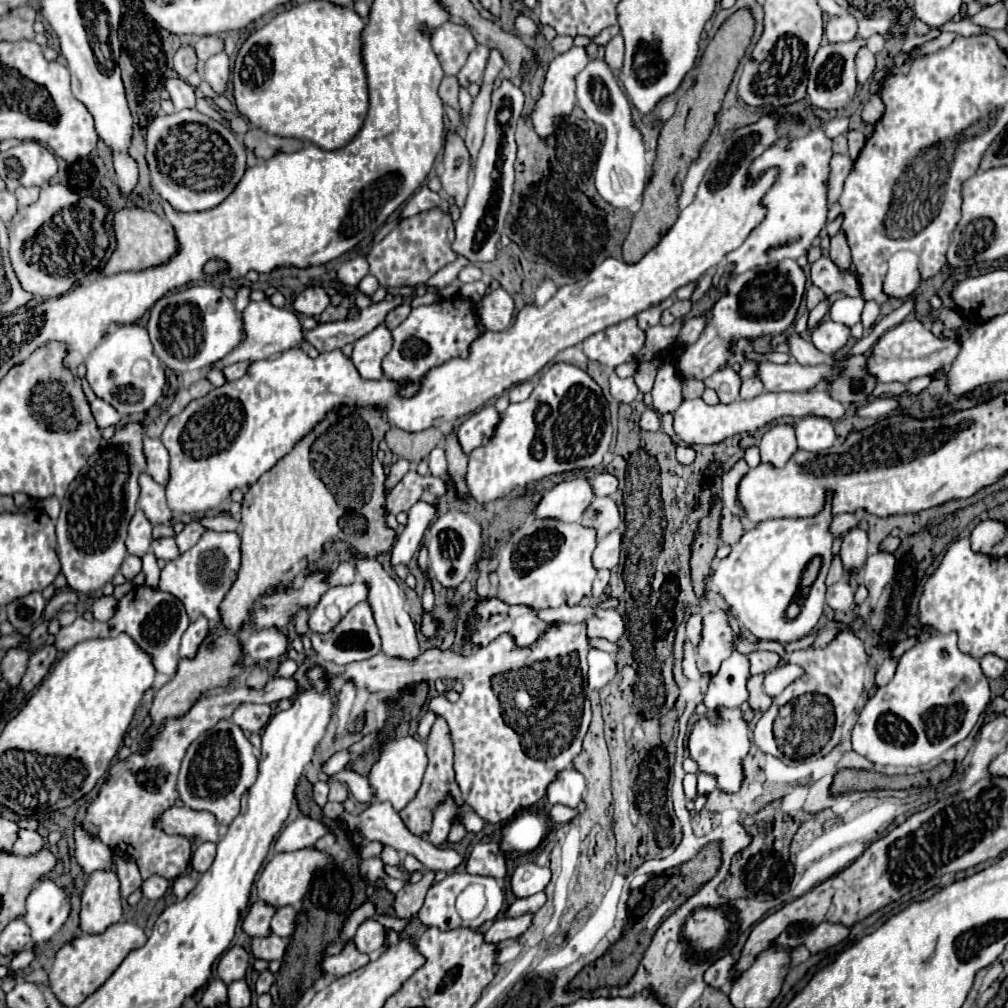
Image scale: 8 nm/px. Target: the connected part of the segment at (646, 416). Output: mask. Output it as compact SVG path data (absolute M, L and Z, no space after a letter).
M647 409L647 411L643 413L639 425L641 425L641 429L645 429L645 431L657 431L657 429L661 427L661 423L659 423L659 413L657 413L655 409Z

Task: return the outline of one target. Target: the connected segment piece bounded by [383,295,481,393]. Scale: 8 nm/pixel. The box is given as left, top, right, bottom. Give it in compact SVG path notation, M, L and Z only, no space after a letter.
M455 295L435 305L411 309L409 317L391 333L393 349L383 359L383 373L395 381L407 381L407 389L403 389L403 393L415 393L415 389L419 389L419 377L423 377L427 369L433 369L451 357L467 357L467 349L471 341L479 337L481 325L473 313L473 303Z

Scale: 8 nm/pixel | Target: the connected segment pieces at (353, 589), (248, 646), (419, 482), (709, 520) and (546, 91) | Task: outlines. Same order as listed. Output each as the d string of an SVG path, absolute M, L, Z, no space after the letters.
M357 579L353 585L347 585L347 587L329 589L309 615L309 621L307 621L309 635L329 633L349 613L349 609L359 601L365 601L367 595L369 595L369 587L361 579Z
M261 627L243 639L243 663L251 667L259 661L277 659L289 647L289 635L279 627Z
M409 469L405 477L395 485L395 489L387 493L387 511L389 513L409 511L421 499L421 493L425 489L431 491L433 495L443 495L449 491L449 485L447 481L441 481L433 475L421 477L415 469Z
M711 501L711 511L705 519L699 521L699 529L697 535L691 543L691 559L689 559L689 567L691 567L691 583L693 589L697 593L697 597L703 593L705 589L705 579L709 575L709 563L717 551L719 545L719 517L721 517L721 505Z
M571 47L569 51L557 55L551 63L549 63L549 69L547 69L547 79L545 79L545 85L543 85L543 97L537 101L535 105L535 111L533 111L533 125L535 125L535 131L539 137L549 137L553 133L553 127L555 123L569 115L575 107L575 77L585 69L587 65L587 51L585 47Z

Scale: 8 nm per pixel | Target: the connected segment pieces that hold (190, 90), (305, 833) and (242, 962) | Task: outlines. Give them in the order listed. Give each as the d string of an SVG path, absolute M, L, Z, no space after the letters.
M175 77L175 79L167 79L165 81L165 89L169 91L171 95L171 101L175 105L175 111L181 111L181 109L195 109L195 87L187 85L183 79Z
M299 815L293 823L289 823L275 841L275 853L287 853L287 851L299 851L305 847L313 847L317 839L321 839L327 833L323 829L321 821L309 819Z
M235 945L235 947L229 947L221 955L221 959L217 963L217 975L219 975L219 979L223 983L229 985L229 983L233 983L237 979L243 979L247 967L249 967L249 953L247 953L247 949Z

